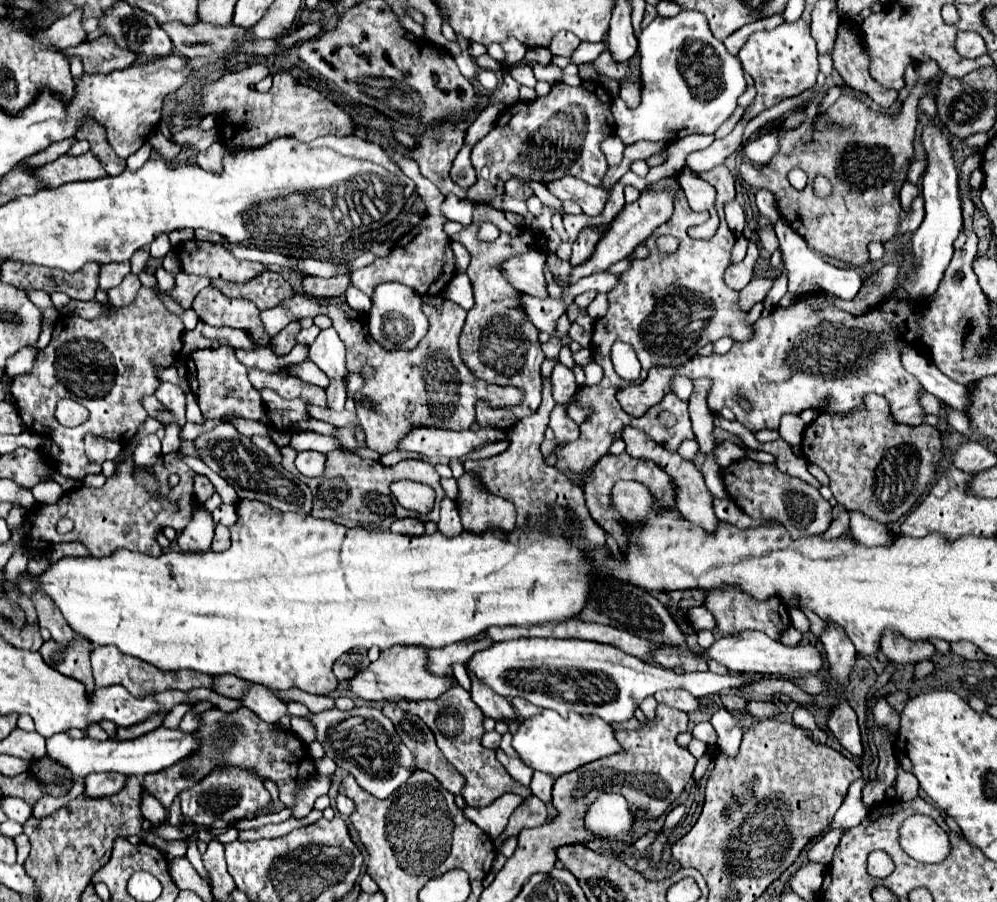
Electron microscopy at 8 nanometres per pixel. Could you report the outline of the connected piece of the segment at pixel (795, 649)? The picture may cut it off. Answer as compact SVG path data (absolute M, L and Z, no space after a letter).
M745 630L741 634L725 636L717 640L705 654L725 664L735 674L761 674L761 676L793 676L793 674L805 674L805 672L819 672L823 668L823 656L821 652L811 644L797 644L797 646L785 646L779 640L771 640L763 632Z

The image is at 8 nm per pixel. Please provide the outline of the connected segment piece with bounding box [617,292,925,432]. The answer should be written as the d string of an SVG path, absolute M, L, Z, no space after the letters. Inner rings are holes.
M893 292L889 300L861 316L841 312L833 306L813 312L803 300L797 300L789 308L779 306L767 318L759 318L753 324L753 338L735 342L725 356L711 354L697 356L681 366L653 366L649 368L643 384L629 384L621 388L617 392L617 400L627 414L633 414L635 418L643 416L663 400L669 392L669 378L677 372L685 376L709 376L713 380L713 388L707 398L709 408L713 412L719 412L725 406L731 408L737 422L751 432L779 428L783 414L817 408L823 398L829 400L825 410L831 412L861 408L861 400L869 392L881 394L889 400L897 422L917 426L923 422L925 414L917 398L921 386L913 380L913 376L903 372L901 362L897 360L897 348L893 348L893 340L889 340L889 332L893 332L893 336L903 336L905 342L921 348L921 312L921 304L917 308L913 308L913 304L905 304L905 296L901 296L901 292ZM739 394L751 402L751 412L745 412L739 406Z

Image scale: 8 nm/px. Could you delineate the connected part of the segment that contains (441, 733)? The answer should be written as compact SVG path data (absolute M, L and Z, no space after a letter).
M461 686L451 688L449 692L445 692L443 696L439 696L437 700L421 700L421 702L411 702L411 700L399 700L399 706L405 712L417 714L435 734L437 738L437 746L441 748L441 752L445 754L445 758L465 776L467 784L463 788L463 798L469 806L489 806L491 802L495 802L499 796L503 796L505 792L513 792L519 796L529 796L529 788L521 786L517 780L513 780L507 770L497 762L495 754L489 754L489 750L485 750L479 742L479 738L483 736L483 712L477 708L477 704L473 704L471 696L467 690L463 690Z

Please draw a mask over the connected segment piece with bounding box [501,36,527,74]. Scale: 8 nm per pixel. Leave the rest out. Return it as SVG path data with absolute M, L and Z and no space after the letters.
M507 38L503 44L503 50L505 50L505 58L503 58L503 74L507 74L507 68L509 66L513 66L515 62L521 62L523 60L523 56L525 56L525 52L527 52L527 46L523 46L517 38Z

